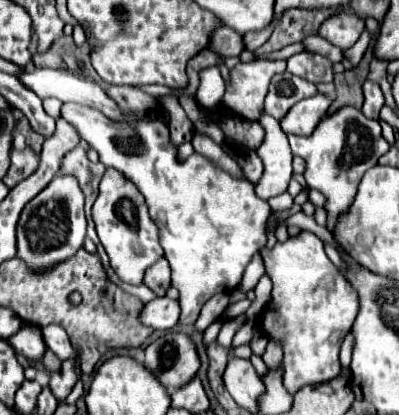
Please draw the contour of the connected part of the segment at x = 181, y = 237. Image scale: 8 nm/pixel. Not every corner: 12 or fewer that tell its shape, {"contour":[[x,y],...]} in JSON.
{"contour":[[64,104],[154,218],[180,322],[232,292],[266,246],[254,184],[168,122]]}

